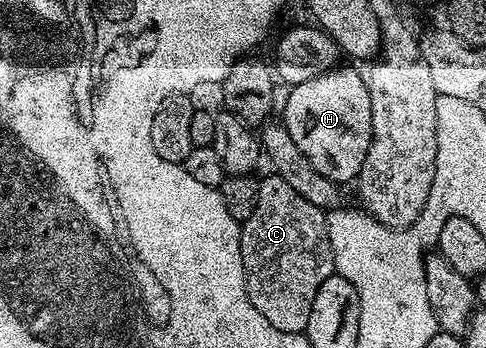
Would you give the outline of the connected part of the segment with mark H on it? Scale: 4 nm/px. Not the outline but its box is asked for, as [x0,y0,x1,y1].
[283,68,373,184]

